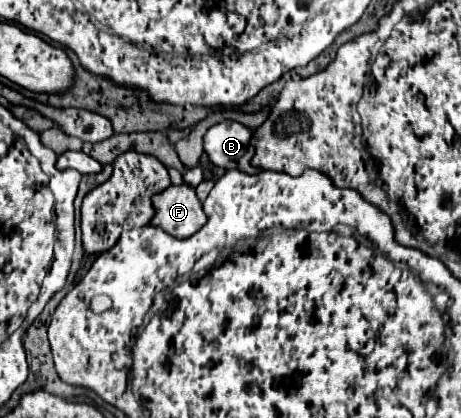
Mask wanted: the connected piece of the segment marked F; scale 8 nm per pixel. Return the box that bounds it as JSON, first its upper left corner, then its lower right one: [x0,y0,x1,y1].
[150,185,206,239]

